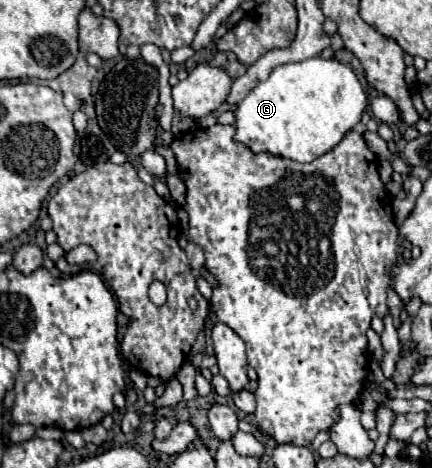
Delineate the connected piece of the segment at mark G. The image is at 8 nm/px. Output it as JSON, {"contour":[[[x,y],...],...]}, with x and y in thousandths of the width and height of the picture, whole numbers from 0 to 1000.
{"contour":[[[741,120],[685,137],[653,137],[634,145],[625,167],[602,175],[551,222],[546,235],[551,274],[542,299],[574,308],[588,325],[630,325],[639,333],[657,333],[685,346],[722,346],[727,338],[764,325],[801,291],[801,282],[833,261],[847,226],[852,226],[852,205],[810,141],[773,124],[741,124]]]}

